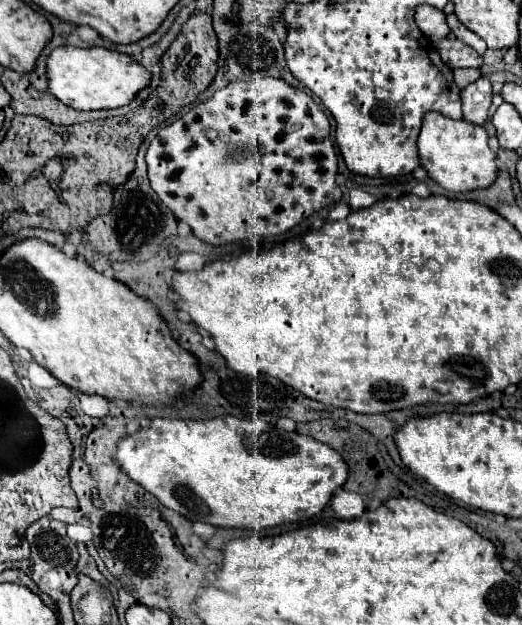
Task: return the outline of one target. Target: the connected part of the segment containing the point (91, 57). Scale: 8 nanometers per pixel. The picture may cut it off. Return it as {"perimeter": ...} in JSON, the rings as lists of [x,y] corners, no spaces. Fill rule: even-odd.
{"perimeter":[[[57,47],[47,59],[47,87],[53,97],[57,97],[67,107],[79,111],[93,109],[113,109],[127,105],[137,91],[149,83],[149,73],[133,61],[129,55],[109,51],[103,47]]]}

